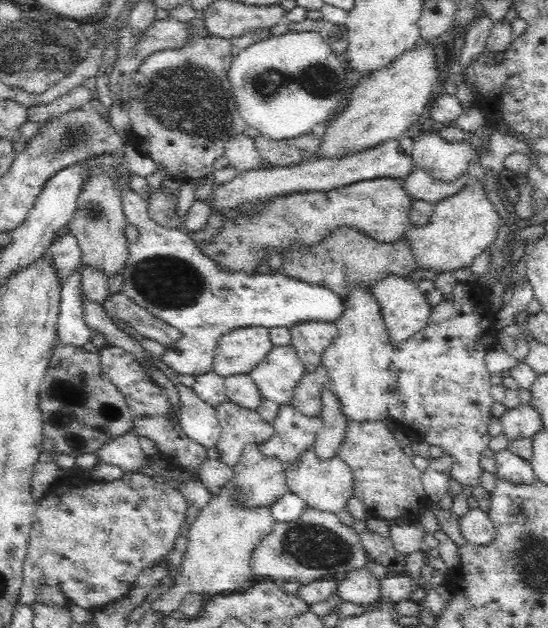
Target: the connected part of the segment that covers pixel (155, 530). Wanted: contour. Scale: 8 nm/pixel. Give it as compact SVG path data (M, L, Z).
M128 471L119 480L112 480L106 483L101 482L98 484L83 484L77 476L75 476L75 478L63 478L63 482L59 482L55 488L51 488L51 492L49 492L47 496L45 495L43 500L36 502L34 510L32 532L30 533L28 550L23 564L23 582L18 596L18 603L21 603L22 606L29 606L35 603L37 598L36 590L39 590L39 586L45 584L47 586L59 587L65 597L71 600L73 604L88 611L111 605L116 600L125 598L126 593L131 591L135 586L135 579L145 568L155 565L163 557L168 558L168 553L172 549L176 550L180 547L182 540L181 526L186 522L185 512L187 512L187 508L189 508L187 499L174 488L171 482L158 482L154 476L150 477L144 473L135 473L134 471Z

